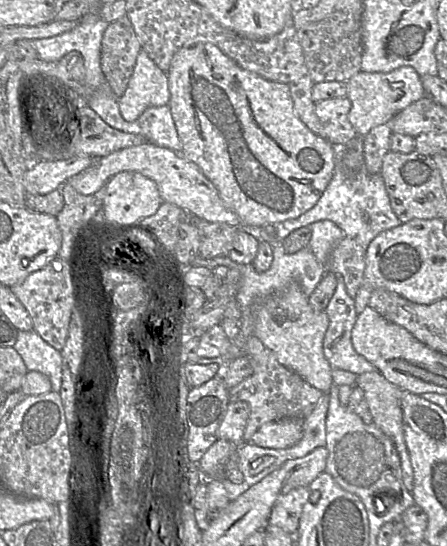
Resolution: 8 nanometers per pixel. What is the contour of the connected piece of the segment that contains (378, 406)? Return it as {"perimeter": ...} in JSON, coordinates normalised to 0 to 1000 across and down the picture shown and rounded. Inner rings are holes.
{"perimeter":[[[848,681],[801,687],[794,707],[814,718],[832,775],[872,800],[893,830],[904,894],[924,896],[924,861],[904,806],[897,733],[908,720]]]}

